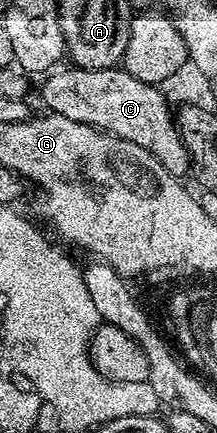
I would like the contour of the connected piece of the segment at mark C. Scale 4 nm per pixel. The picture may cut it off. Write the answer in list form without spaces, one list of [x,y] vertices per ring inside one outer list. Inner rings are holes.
[[[121,67],[113,69],[59,68],[45,78],[42,85],[42,101],[49,112],[76,119],[76,123],[91,125],[105,133],[116,135],[144,147],[167,169],[173,177],[185,178],[191,172],[190,152],[182,142],[175,114],[170,113],[163,90],[157,85],[140,83]]]

